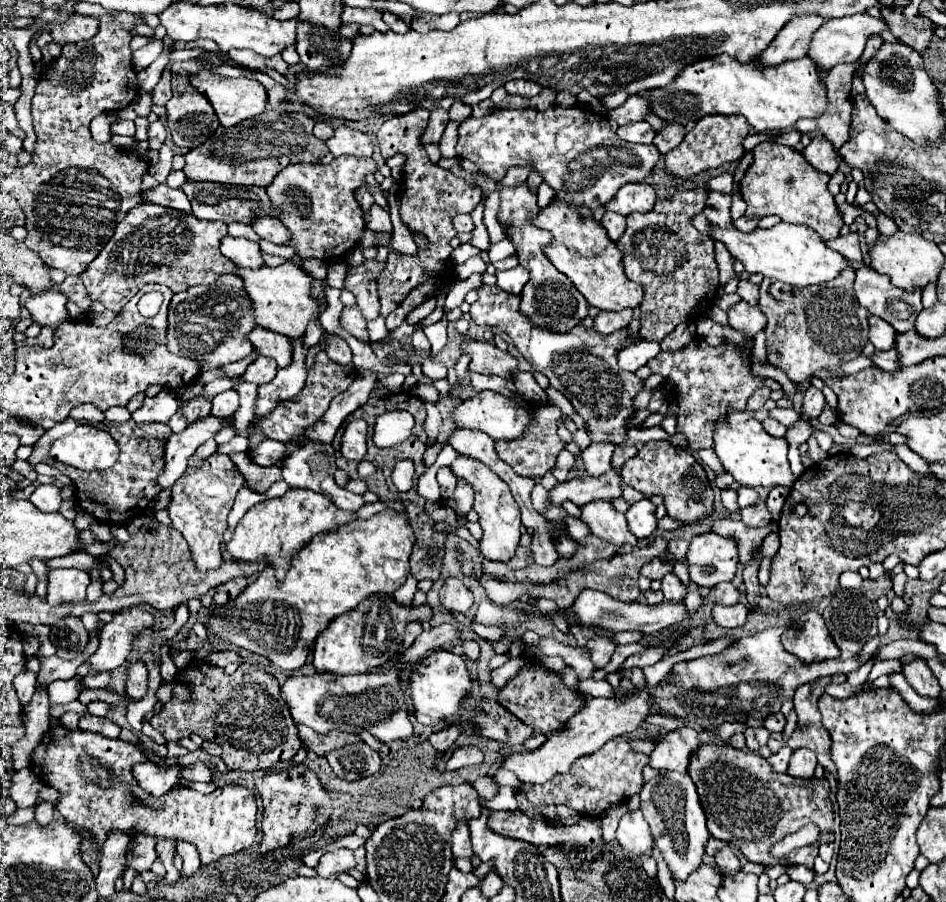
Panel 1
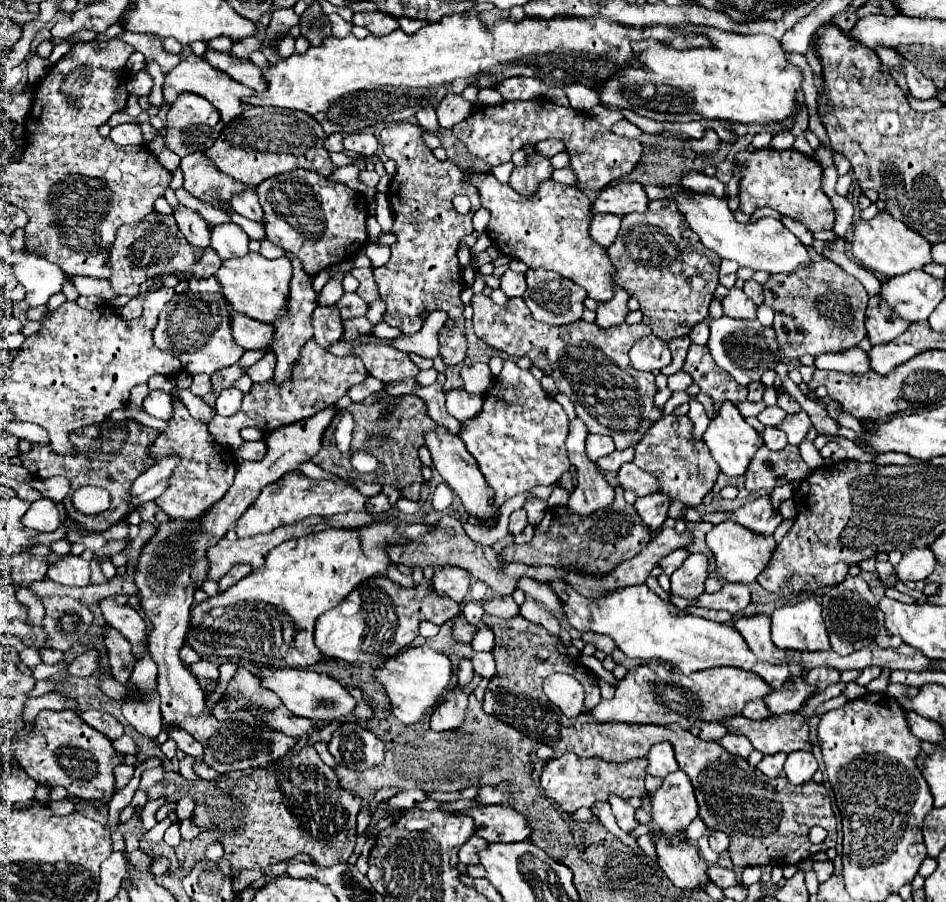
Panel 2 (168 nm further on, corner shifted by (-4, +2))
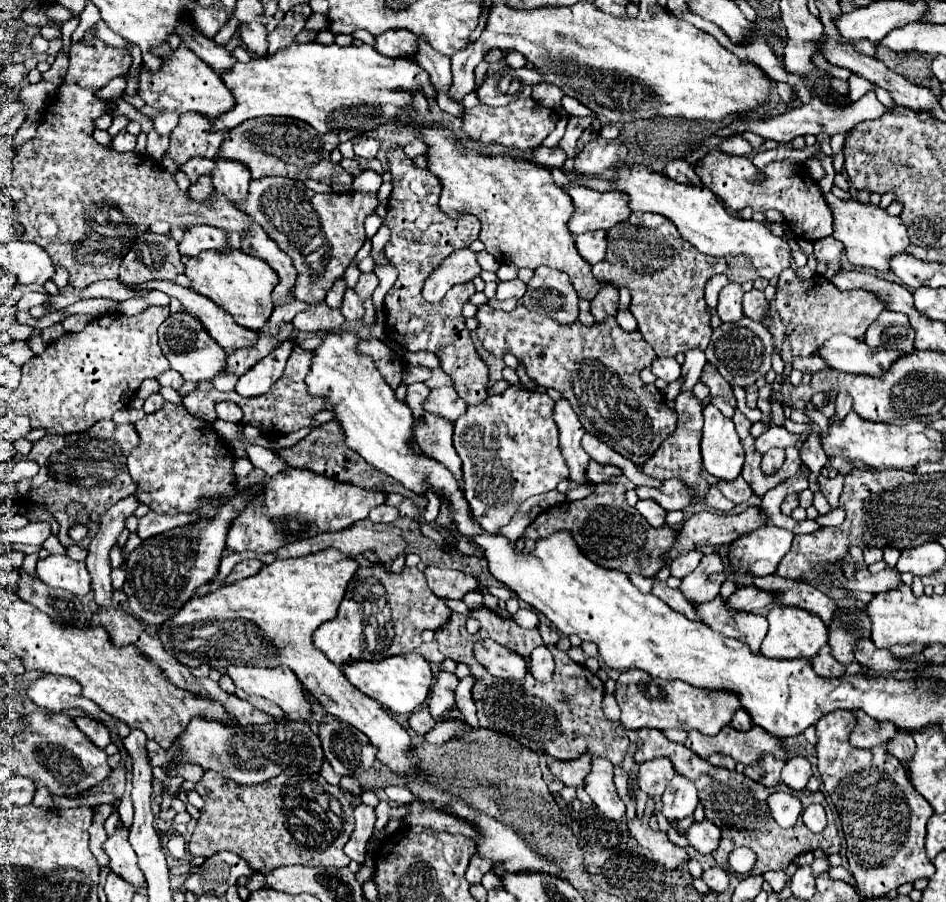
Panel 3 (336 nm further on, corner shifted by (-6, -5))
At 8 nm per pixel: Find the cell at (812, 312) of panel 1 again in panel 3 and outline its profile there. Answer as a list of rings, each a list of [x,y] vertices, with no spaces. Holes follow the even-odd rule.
[[[792,267],[784,269],[778,277],[774,305],[778,309],[782,323],[786,325],[786,337],[792,345],[794,357],[810,357],[818,353],[820,347],[834,333],[846,333],[850,337],[860,339],[870,327],[870,323],[876,319],[876,315],[884,311],[884,303],[880,303],[880,299],[872,299],[868,291],[860,291],[860,289],[840,291],[822,275],[800,279],[796,269]]]

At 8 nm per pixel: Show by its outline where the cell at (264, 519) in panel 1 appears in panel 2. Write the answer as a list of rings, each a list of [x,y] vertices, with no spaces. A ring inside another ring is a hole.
[[[288,472],[282,480],[262,488],[256,502],[240,516],[236,522],[234,532],[238,538],[248,538],[256,534],[272,532],[278,526],[300,522],[308,516],[334,516],[338,512],[362,512],[366,504],[366,496],[362,496],[354,486],[346,484],[344,480],[322,480],[322,478],[308,478],[302,472]]]

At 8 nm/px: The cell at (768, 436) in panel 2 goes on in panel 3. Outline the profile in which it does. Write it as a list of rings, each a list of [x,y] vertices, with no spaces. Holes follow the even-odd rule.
[[[774,447],[772,451],[766,451],[764,453],[764,459],[762,459],[762,467],[766,473],[774,473],[776,469],[780,469],[784,463],[784,449],[778,449]]]

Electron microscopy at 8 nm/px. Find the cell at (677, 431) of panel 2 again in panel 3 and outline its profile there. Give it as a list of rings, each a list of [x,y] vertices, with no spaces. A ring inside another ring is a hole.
[[[680,393],[676,397],[676,413],[678,413],[678,427],[676,431],[654,451],[654,455],[638,465],[640,471],[644,471],[646,475],[654,477],[654,479],[680,479],[684,481],[692,491],[694,491],[694,497],[692,497],[692,505],[700,505],[706,497],[706,493],[710,491],[710,483],[702,477],[702,471],[704,471],[704,463],[702,463],[702,455],[700,455],[700,441],[702,441],[702,403],[692,395],[692,393]]]

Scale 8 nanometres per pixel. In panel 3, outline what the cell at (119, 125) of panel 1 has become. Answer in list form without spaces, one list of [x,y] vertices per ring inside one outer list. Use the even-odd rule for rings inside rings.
[[[126,129],[120,131],[114,139],[112,139],[112,149],[116,149],[118,153],[126,153],[126,151],[132,151],[136,145],[136,137],[130,135]]]

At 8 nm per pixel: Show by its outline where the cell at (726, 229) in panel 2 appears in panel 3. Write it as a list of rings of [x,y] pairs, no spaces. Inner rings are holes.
[[[646,165],[620,167],[616,175],[618,191],[630,195],[632,211],[650,211],[668,217],[680,231],[682,239],[692,243],[700,253],[710,257],[746,257],[758,269],[760,277],[772,279],[782,269],[790,267],[790,245],[786,239],[772,235],[772,231],[758,221],[744,221],[726,213],[724,205],[708,187],[684,185],[668,179],[666,175],[650,171]]]

